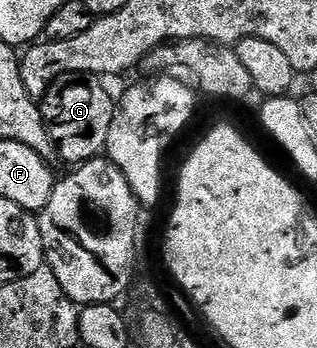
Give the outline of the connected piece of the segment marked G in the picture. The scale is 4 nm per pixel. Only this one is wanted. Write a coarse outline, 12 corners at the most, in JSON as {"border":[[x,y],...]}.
{"border":[[70,71],[39,100],[57,156],[107,148],[116,103],[97,76]]}

